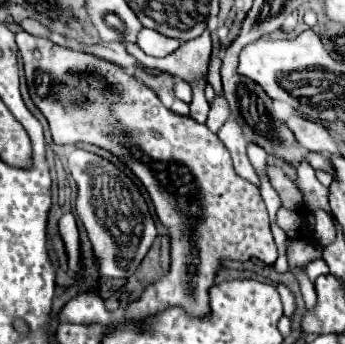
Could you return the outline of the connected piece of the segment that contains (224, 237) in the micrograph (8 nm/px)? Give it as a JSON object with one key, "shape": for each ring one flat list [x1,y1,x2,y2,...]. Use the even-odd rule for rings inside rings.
{"shape":[[26,31,16,33,16,45,20,49,28,89,36,107,48,119,52,139,56,145,66,143,94,143,112,153,116,153,126,165,134,171,134,175,148,189,152,203,156,207,158,219,168,227,172,239,172,265,170,273,148,285,142,297,132,305,130,319,144,319,154,315,156,311,166,309,168,305,182,305,192,315,206,315,208,309,208,289,214,281,214,273,220,267,220,259,240,259,246,261,250,257,258,257,264,263,276,261,276,245,270,231,270,217,264,205,264,199,258,187,246,179,242,179,230,159,230,151,212,133,204,123,194,121,188,115,178,115,164,107,158,95,140,83,134,75,130,75,124,67,98,59,88,53,72,51,68,47,56,45,48,39,34,37],[42,77,50,77,52,85,46,95,46,87]]}

